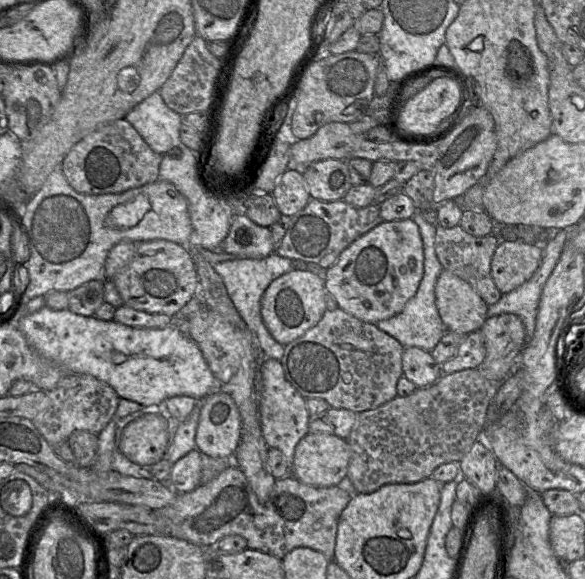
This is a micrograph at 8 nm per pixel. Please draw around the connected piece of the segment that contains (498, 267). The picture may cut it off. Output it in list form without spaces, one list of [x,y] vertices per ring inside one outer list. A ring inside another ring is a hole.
[[[501,239],[491,260],[491,275],[502,294],[529,280],[538,268],[542,245],[521,239]]]

